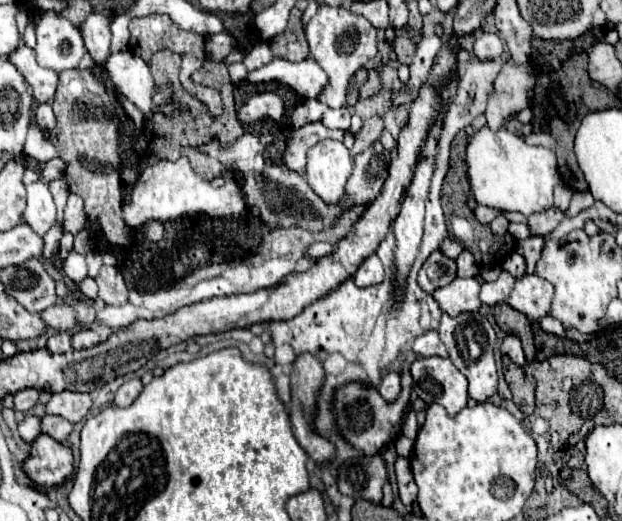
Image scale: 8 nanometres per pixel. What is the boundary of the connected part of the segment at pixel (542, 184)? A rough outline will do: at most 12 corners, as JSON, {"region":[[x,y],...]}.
{"region":[[504,127],[470,139],[480,205],[530,213],[554,205],[552,149]]}

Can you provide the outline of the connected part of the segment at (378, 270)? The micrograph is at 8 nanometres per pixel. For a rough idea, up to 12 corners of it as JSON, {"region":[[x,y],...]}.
{"region":[[378,255],[358,267],[354,283],[370,287],[382,283],[384,269]]}

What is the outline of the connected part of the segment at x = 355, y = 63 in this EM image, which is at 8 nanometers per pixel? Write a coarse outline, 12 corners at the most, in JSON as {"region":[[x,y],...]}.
{"region":[[320,7],[306,39],[330,83],[346,105],[350,77],[376,55],[378,31],[348,7]]}

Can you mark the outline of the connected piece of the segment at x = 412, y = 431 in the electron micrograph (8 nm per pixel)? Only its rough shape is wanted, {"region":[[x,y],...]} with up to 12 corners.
{"region":[[416,413],[404,417],[402,433],[412,441],[418,435],[418,423]]}

